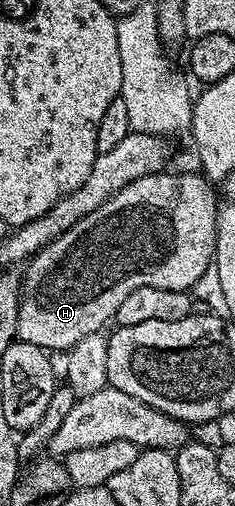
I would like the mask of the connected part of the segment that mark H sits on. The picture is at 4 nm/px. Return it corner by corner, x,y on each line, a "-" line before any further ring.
168,170
155,172
146,178
138,178
138,182
130,182
130,186
118,190
118,194
114,194
114,198
102,202
102,206
98,206
98,210
86,214
86,218
82,218
82,222
70,226
70,230
66,230
66,234
54,238
54,242
47,244
41,252
37,252
31,260
27,261
20,282
20,305
18,306
18,326
16,327
17,337
23,343
33,344
45,350
69,350
86,335
100,332
104,328
103,324
115,317
118,306
122,306
122,301
126,299
126,294
130,294
130,290
139,290
142,286
158,286
162,290
182,290
183,292
195,289
198,278
202,278
202,274
214,264
218,203
216,204
216,196
212,193
213,185
207,176
203,174
195,176
192,172
180,172
177,176
171,176
170,173
171,171

